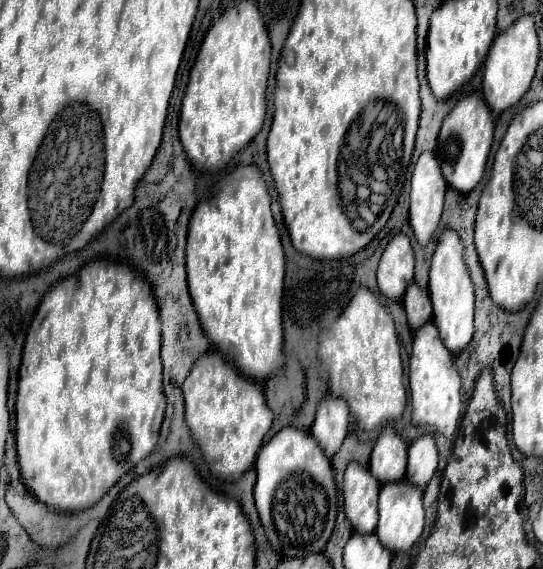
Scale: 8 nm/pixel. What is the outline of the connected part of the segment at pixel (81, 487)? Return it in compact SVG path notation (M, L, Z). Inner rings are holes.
M90 262L80 276L58 282L42 298L26 336L16 398L20 474L42 504L58 512L86 510L154 450L166 408L160 340L152 288L130 266Z

